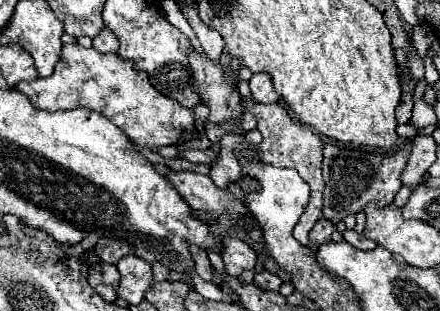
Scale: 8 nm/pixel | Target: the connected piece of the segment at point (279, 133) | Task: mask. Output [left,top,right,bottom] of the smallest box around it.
[243,99,325,245]

